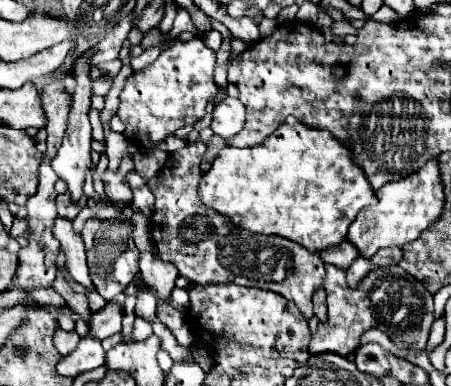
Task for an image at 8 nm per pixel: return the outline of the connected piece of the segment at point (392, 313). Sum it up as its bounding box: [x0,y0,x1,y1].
[309,265,435,357]

